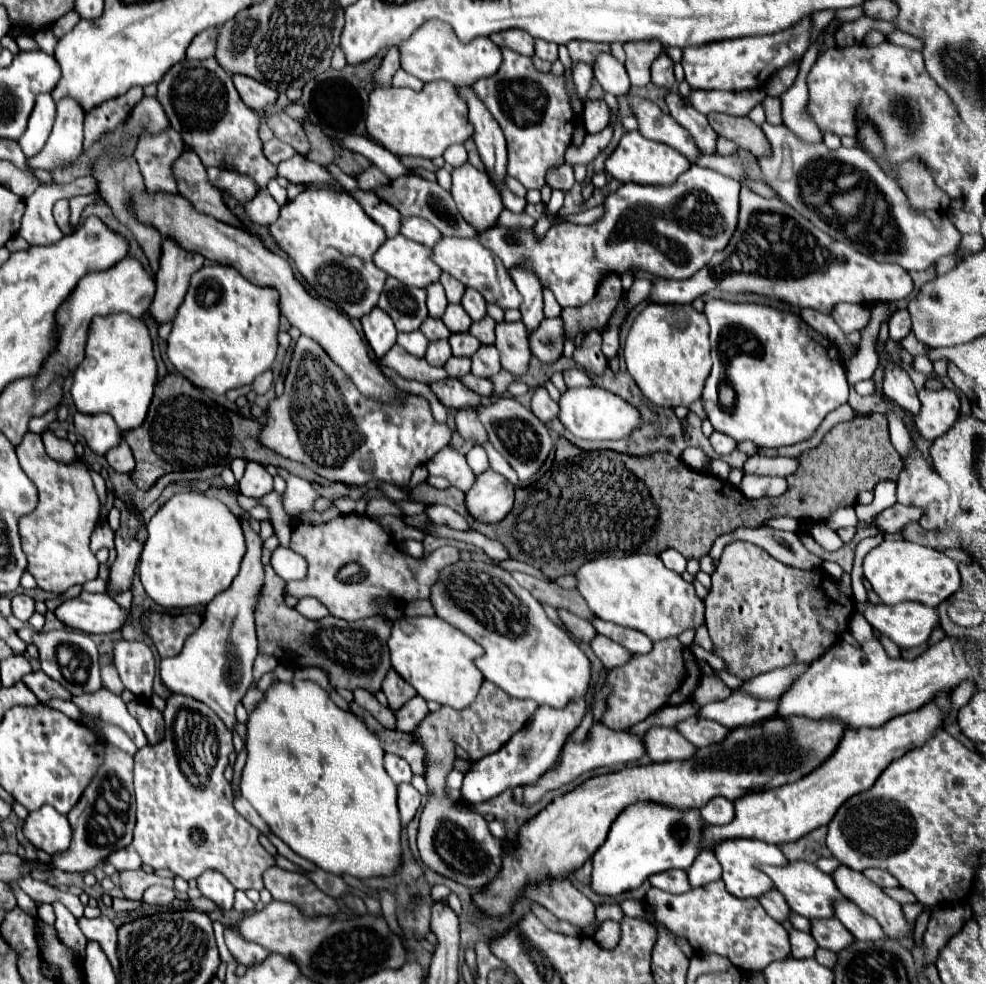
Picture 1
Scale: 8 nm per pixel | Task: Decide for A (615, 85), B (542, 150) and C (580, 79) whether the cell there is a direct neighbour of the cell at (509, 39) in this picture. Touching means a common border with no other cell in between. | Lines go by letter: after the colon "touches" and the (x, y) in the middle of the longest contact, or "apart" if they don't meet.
A: apart
B: touches (516, 52)
C: apart

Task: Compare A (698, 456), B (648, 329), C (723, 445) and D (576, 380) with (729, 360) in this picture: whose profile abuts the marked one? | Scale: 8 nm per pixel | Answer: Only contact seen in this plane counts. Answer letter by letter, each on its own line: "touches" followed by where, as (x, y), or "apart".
A: apart
B: touches (709, 353)
C: touches (727, 434)
D: apart

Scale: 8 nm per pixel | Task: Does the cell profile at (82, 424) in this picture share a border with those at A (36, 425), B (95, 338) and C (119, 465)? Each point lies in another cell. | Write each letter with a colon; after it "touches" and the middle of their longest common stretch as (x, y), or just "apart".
A: apart
B: touches (104, 413)
C: touches (114, 447)

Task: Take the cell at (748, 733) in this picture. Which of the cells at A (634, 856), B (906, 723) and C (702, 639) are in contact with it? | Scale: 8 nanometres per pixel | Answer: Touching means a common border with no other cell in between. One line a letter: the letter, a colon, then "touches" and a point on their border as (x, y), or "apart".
A: touches (637, 802)
B: touches (799, 778)
C: apart

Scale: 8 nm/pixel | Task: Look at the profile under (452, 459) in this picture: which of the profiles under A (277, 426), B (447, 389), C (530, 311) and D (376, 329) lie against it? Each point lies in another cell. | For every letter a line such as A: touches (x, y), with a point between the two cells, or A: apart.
A: touches (436, 453)
B: apart
C: apart
D: apart

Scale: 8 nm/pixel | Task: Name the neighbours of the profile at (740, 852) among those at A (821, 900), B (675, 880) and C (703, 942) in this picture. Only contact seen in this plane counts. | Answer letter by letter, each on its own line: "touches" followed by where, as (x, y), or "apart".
A: touches (767, 874)
B: apart
C: touches (733, 894)

